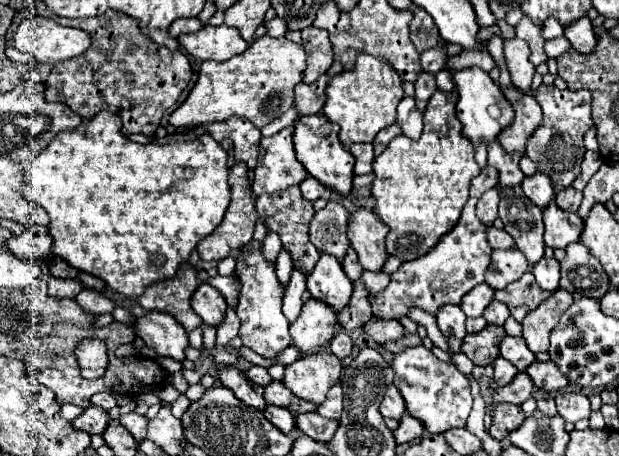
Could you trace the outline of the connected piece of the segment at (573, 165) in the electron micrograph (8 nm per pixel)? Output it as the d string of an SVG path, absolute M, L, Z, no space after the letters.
M540 85L536 91L532 91L532 97L542 107L542 123L532 133L526 145L526 157L530 157L538 171L546 173L552 181L552 187L556 193L564 191L574 183L574 179L580 175L580 165L584 159L584 133L592 127L592 115L590 115L590 91L560 91L556 85Z

